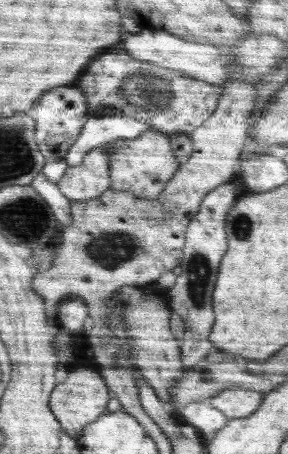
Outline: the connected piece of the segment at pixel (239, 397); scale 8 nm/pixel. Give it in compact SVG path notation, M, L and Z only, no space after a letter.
M232 387L210 397L208 402L229 418L240 419L260 409L264 399L263 392L252 391L244 387Z

